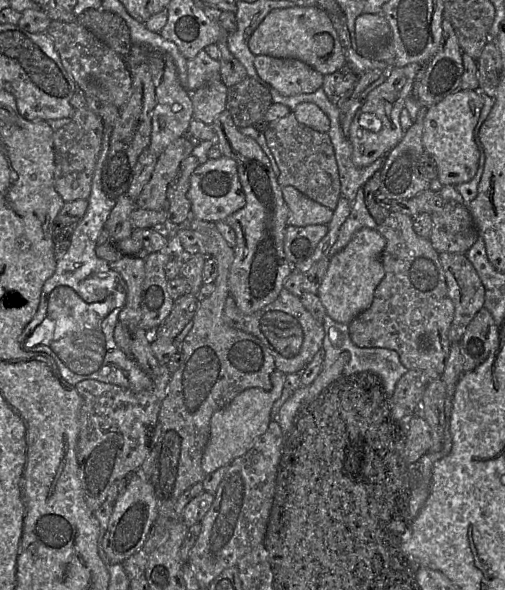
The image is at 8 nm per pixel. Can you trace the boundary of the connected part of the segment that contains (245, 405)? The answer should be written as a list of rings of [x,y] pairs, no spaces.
[[[275,369],[270,380],[272,388],[265,391],[261,388],[249,388],[237,395],[225,408],[215,412],[210,421],[210,434],[206,444],[201,466],[210,474],[223,466],[229,466],[236,458],[246,454],[257,439],[268,429],[271,421],[271,410],[284,389],[286,374]]]

